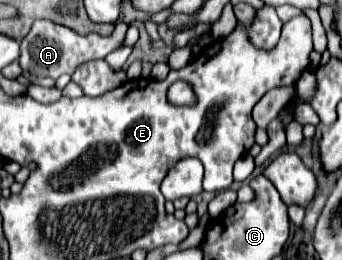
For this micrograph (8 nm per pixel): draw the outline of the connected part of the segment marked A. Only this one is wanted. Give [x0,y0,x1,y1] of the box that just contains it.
[20,20,128,78]

